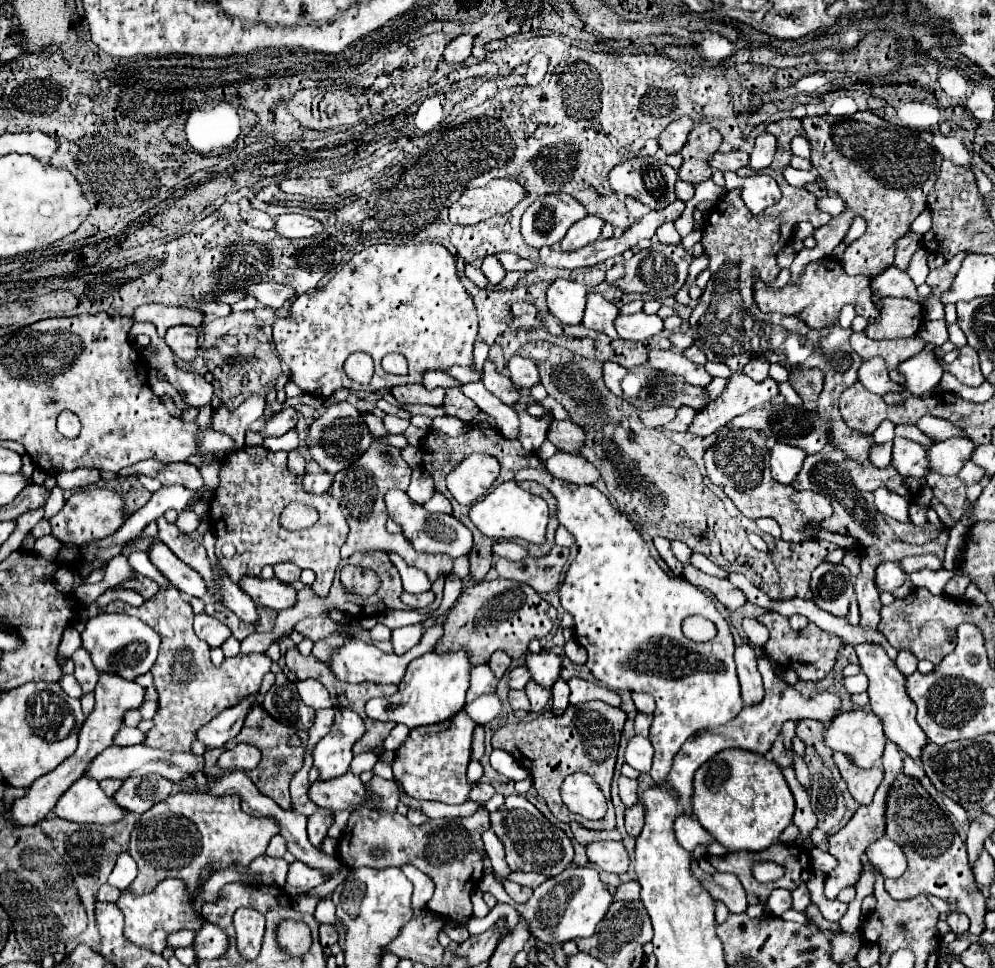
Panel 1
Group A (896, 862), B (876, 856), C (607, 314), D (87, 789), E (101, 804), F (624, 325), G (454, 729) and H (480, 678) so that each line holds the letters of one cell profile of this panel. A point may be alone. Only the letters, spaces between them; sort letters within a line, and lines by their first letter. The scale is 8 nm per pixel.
A B
C
D E
F
G
H

